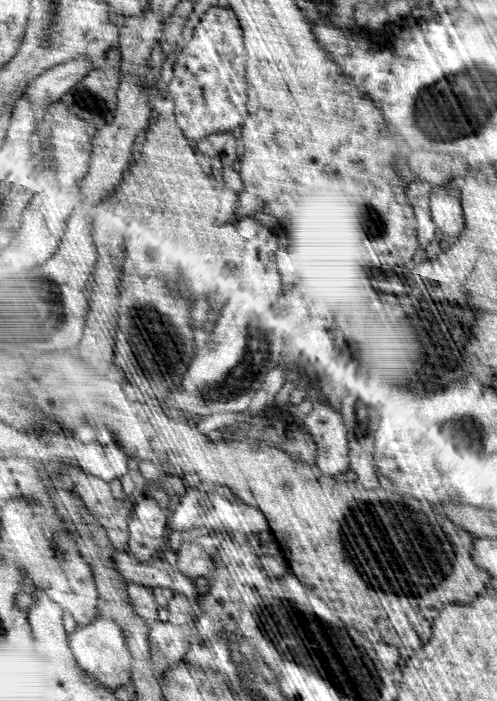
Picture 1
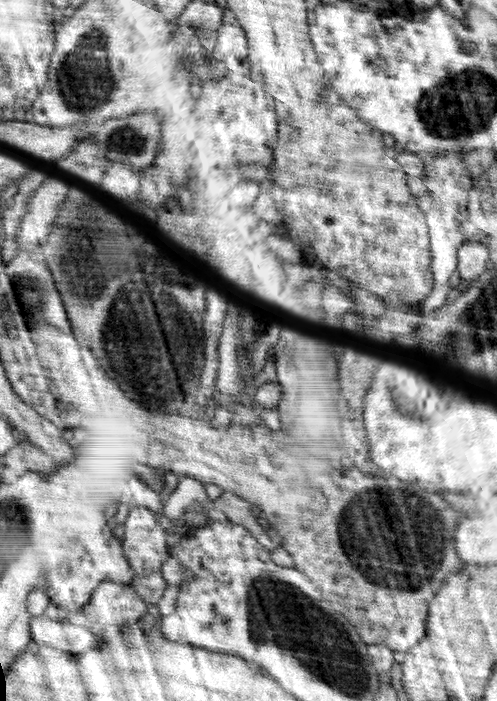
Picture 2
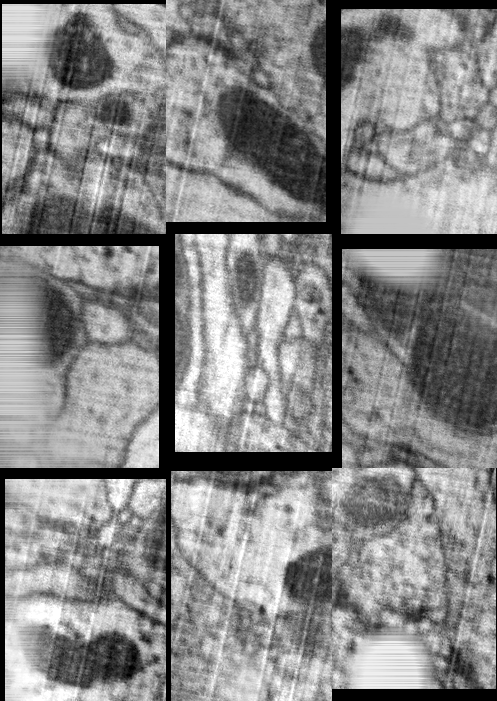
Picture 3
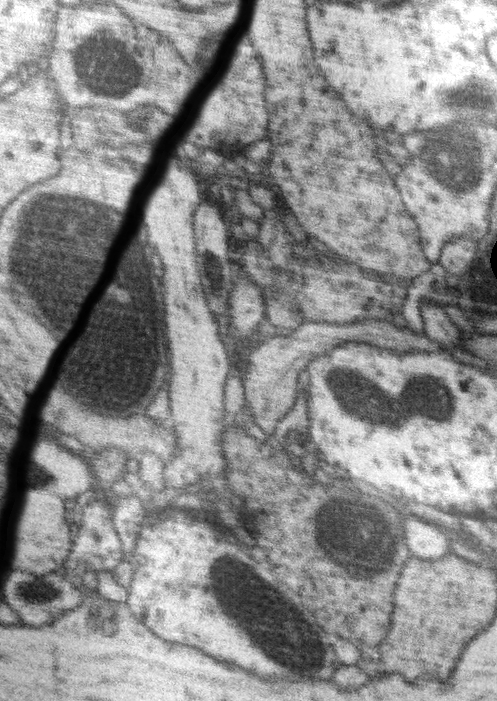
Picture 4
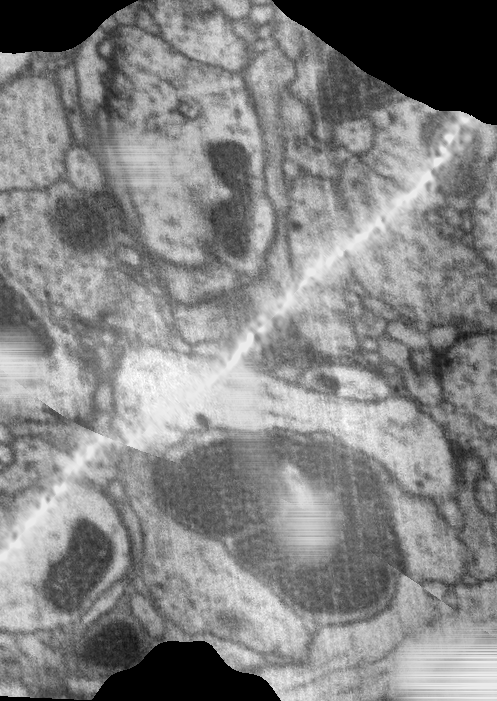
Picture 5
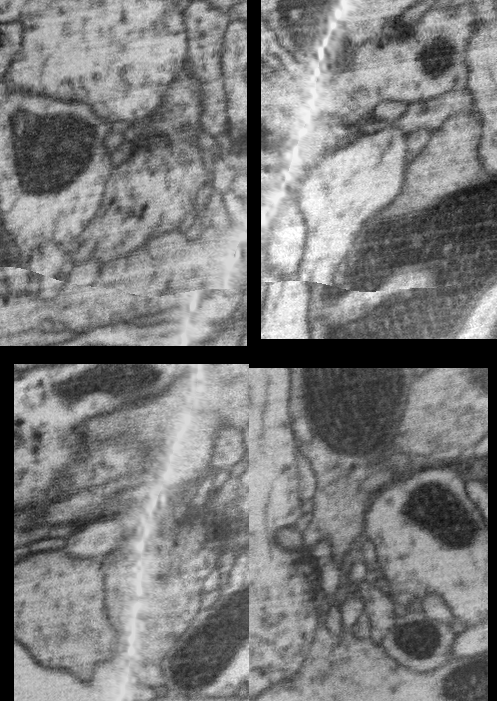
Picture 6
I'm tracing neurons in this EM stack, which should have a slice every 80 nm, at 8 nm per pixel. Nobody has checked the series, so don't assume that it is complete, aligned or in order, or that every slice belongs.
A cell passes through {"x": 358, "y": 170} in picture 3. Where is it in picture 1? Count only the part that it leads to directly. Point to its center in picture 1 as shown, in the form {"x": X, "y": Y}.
{"x": 100, "y": 647}

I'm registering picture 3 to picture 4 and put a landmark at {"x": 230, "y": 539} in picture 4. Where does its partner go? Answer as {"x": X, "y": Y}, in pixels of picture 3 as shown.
{"x": 238, "y": 65}

